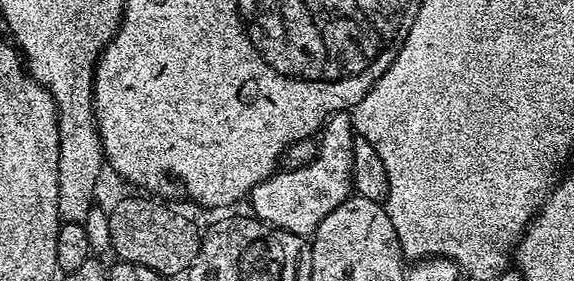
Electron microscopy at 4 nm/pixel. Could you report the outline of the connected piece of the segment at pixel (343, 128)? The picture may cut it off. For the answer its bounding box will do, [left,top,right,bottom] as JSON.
[251,113,357,236]

